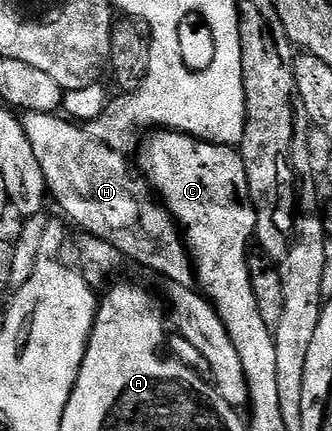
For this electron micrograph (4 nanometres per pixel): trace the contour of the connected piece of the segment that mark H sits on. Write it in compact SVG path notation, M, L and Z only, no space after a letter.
M22 112L20 119L24 134L32 144L32 154L36 154L40 170L44 170L46 191L58 203L59 210L63 212L61 215L70 224L72 222L76 227L82 228L78 230L87 236L95 236L108 242L127 261L135 260L140 267L163 276L163 281L179 284L181 288L195 287L194 262L190 259L183 233L174 217L166 211L166 205L158 199L154 189L145 179L136 175L132 164L130 169L130 164L126 161L129 159L123 153L104 146L104 142L96 142L96 138L86 133L85 127L52 112Z

